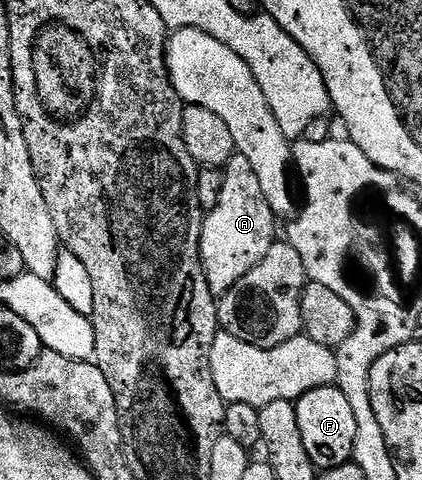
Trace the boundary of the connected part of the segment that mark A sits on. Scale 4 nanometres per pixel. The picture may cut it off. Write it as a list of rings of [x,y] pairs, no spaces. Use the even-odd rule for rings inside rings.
[[[238,154],[232,156],[223,172],[221,198],[217,206],[203,218],[203,229],[199,239],[199,258],[203,263],[205,278],[211,291],[216,294],[228,292],[234,284],[241,282],[265,254],[277,242],[275,236],[277,217],[272,212],[265,194],[261,194],[261,182],[249,166],[249,158]]]

